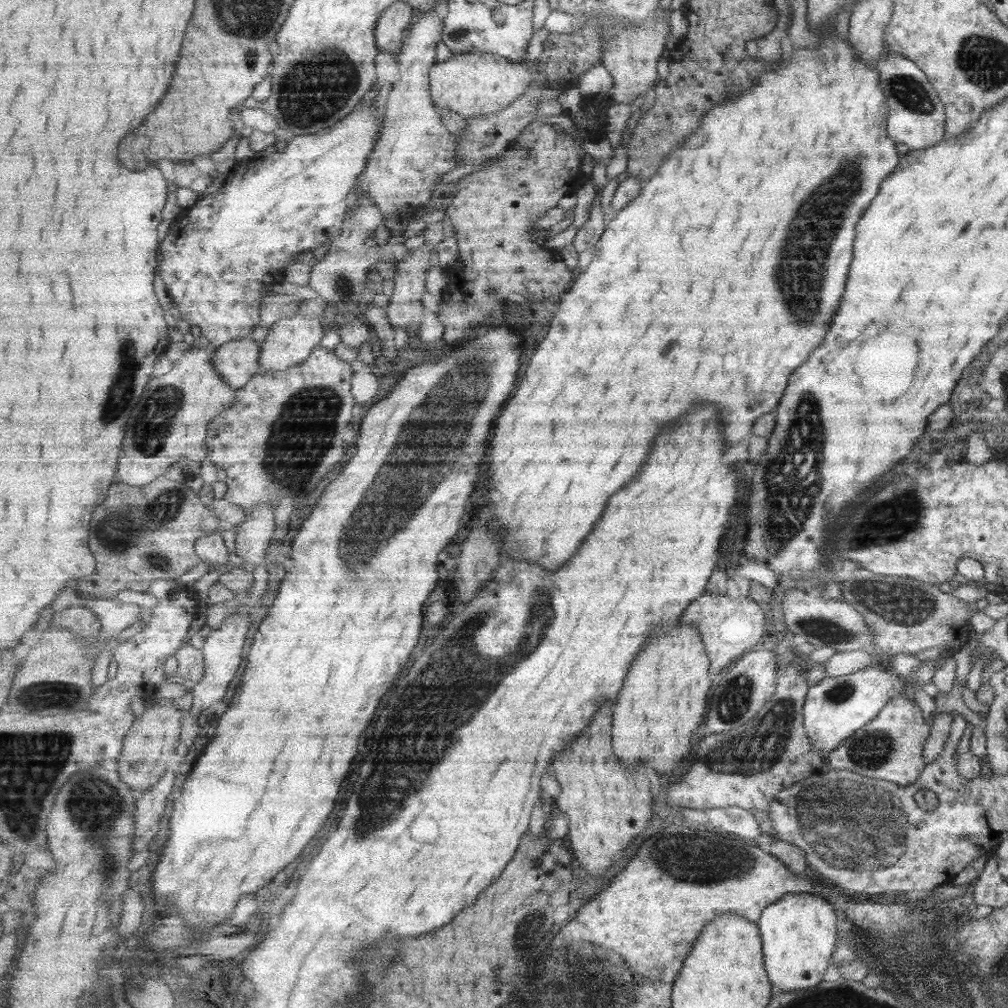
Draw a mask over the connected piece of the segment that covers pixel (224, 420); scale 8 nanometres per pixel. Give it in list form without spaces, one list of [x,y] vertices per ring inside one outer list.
[[[320,345],[302,366],[294,366],[290,368],[290,370],[270,370],[268,374],[264,374],[263,370],[244,388],[240,388],[237,391],[237,401],[232,405],[232,408],[225,410],[210,427],[208,443],[209,458],[212,459],[219,468],[226,470],[228,475],[228,491],[224,498],[238,506],[246,506],[244,510],[250,514],[250,512],[254,512],[255,507],[262,504],[263,501],[271,502],[274,507],[277,507],[282,504],[282,498],[291,497],[294,500],[294,498],[312,494],[312,492],[322,484],[322,480],[324,480],[340,462],[344,462],[344,458],[348,456],[346,444],[344,443],[344,432],[346,432],[348,424],[354,420],[354,408],[356,408],[356,403],[358,403],[353,393],[353,378],[355,374],[356,372],[354,372],[351,362],[338,356],[336,349],[330,350]]]

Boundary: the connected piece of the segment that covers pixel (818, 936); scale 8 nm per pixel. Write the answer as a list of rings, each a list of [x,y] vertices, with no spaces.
[[[806,892],[787,894],[763,908],[757,924],[761,931],[765,969],[774,991],[804,990],[823,981],[838,940],[836,914],[825,898]]]

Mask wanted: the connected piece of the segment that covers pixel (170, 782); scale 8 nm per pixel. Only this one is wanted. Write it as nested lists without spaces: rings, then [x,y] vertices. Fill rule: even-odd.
[[[174,766],[170,772],[164,776],[164,780],[154,786],[154,790],[146,791],[144,798],[138,802],[138,824],[137,824],[137,839],[135,844],[135,852],[142,852],[144,848],[148,848],[148,844],[160,834],[160,820],[168,808],[168,800],[170,794],[176,786],[178,776],[174,773]]]

